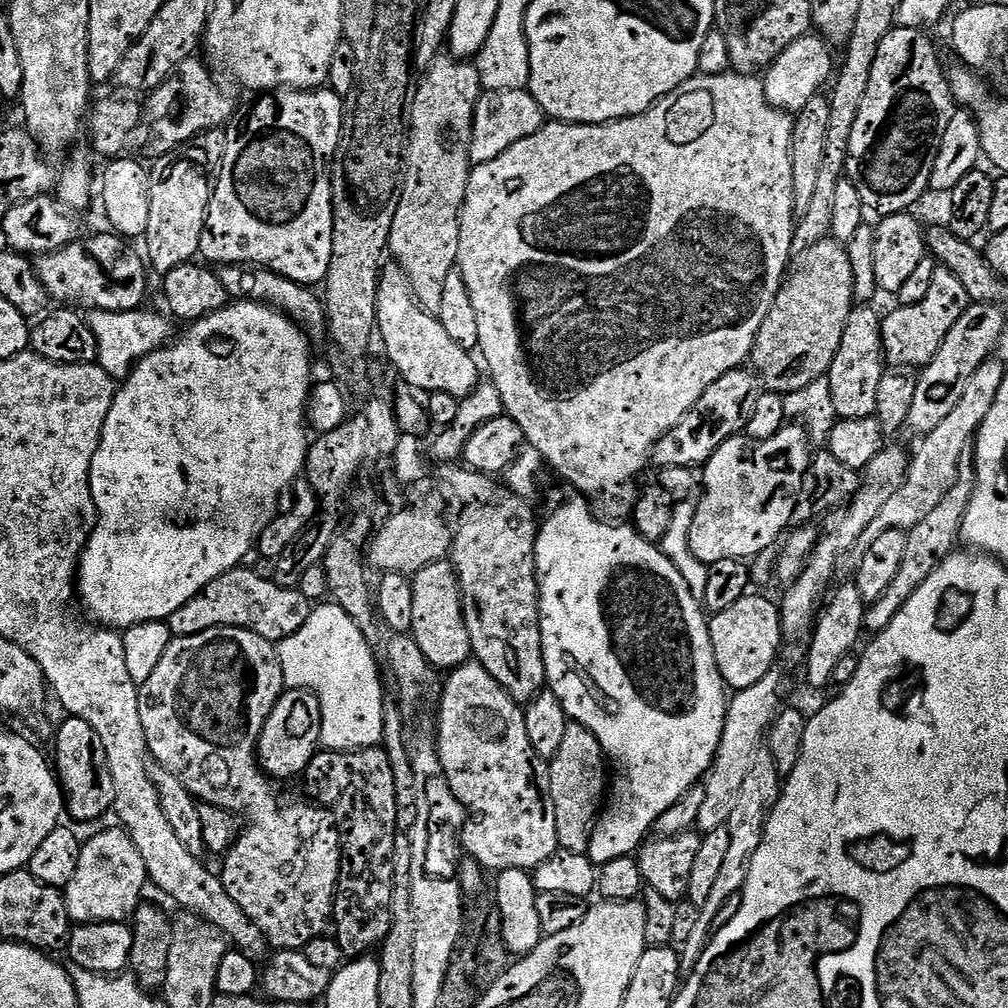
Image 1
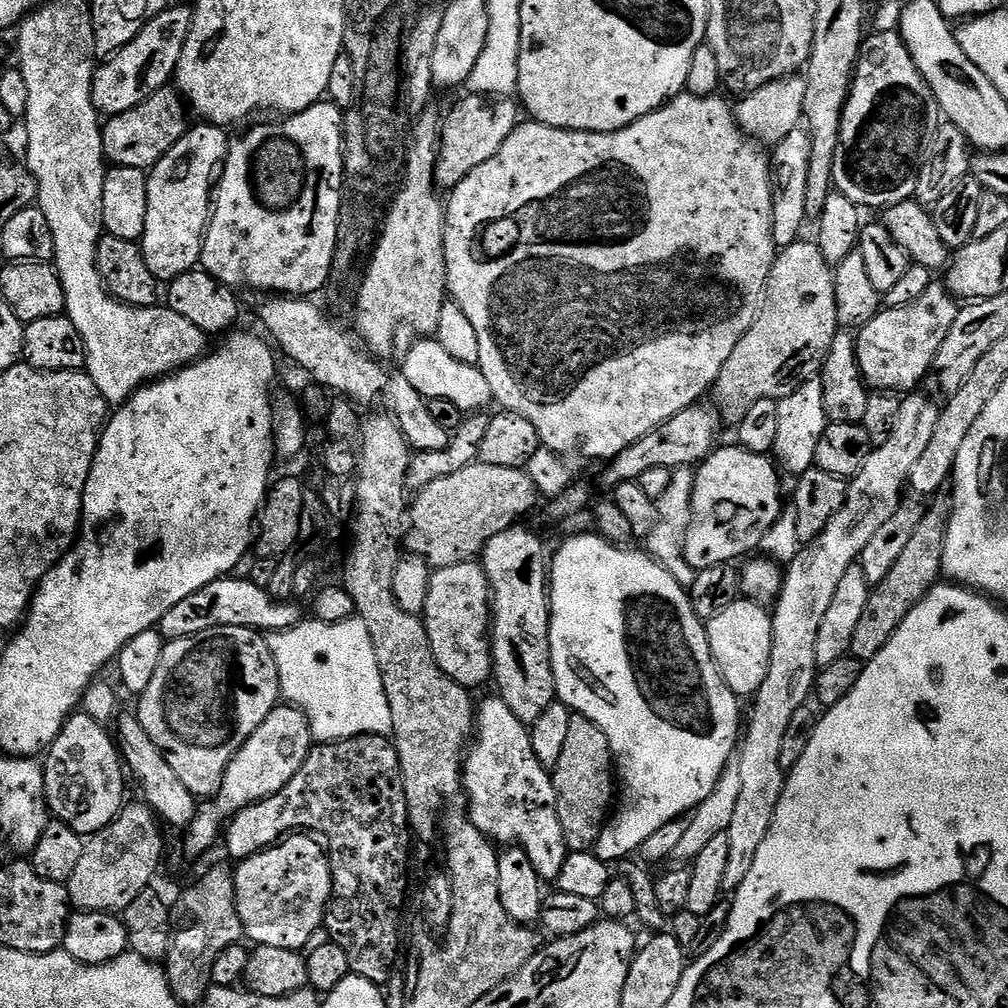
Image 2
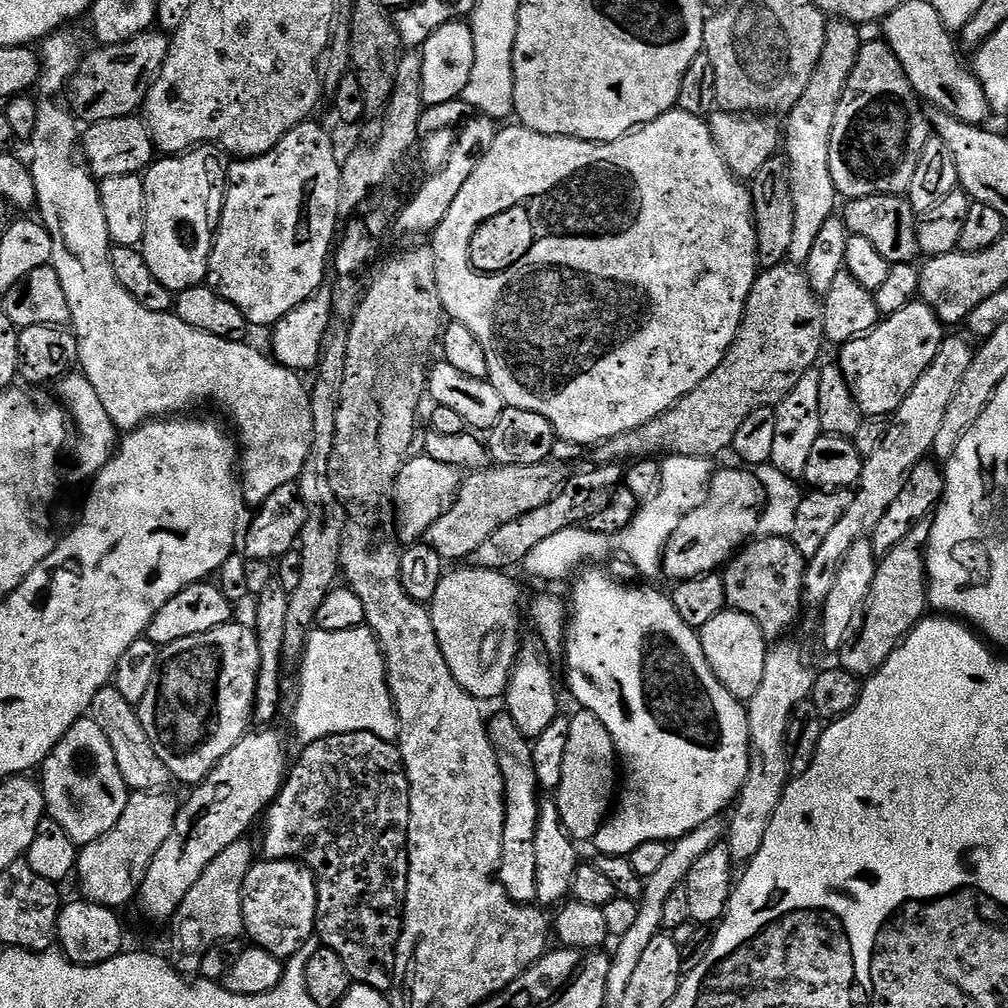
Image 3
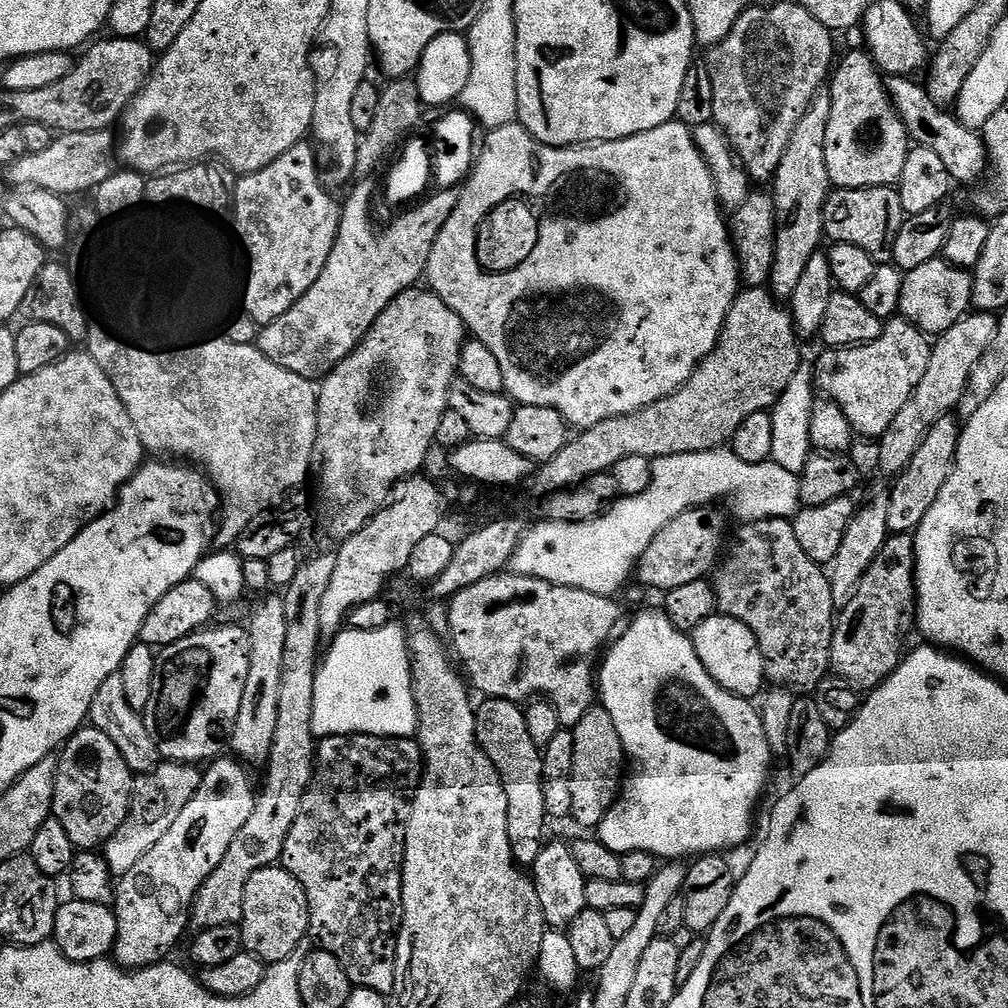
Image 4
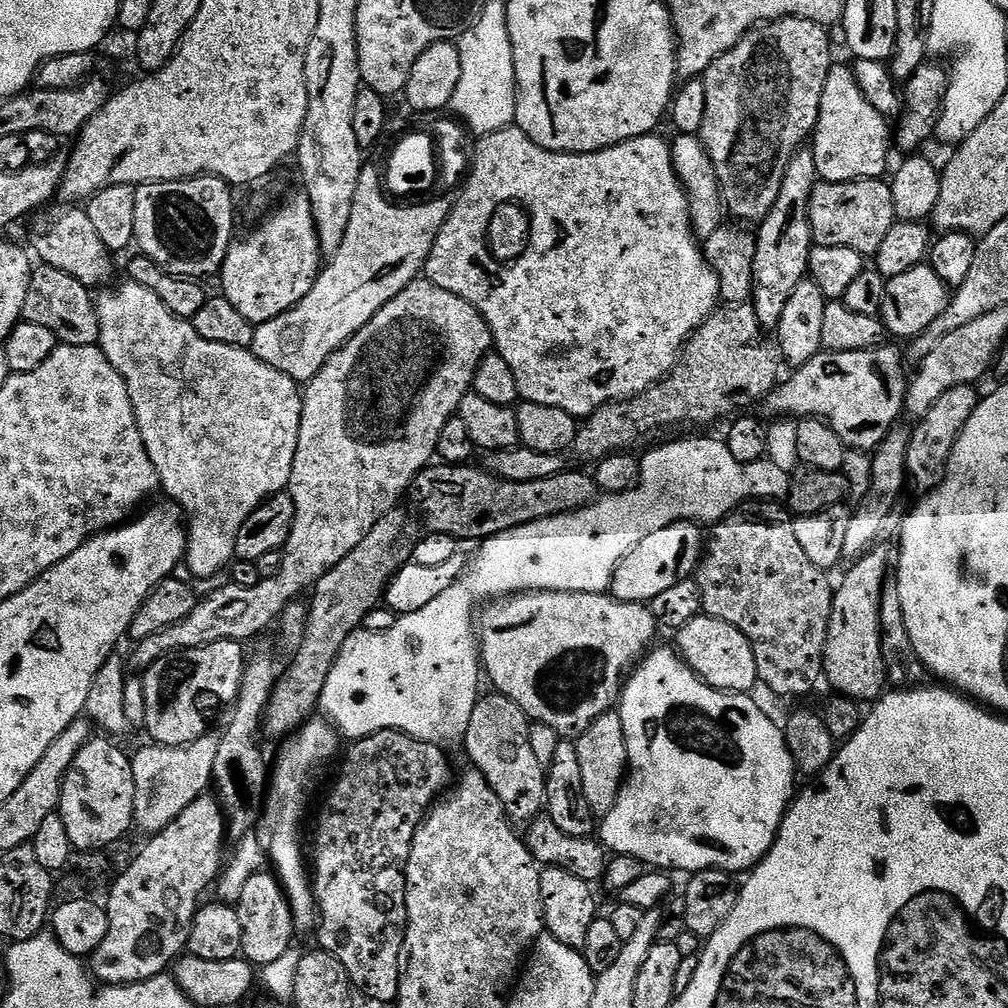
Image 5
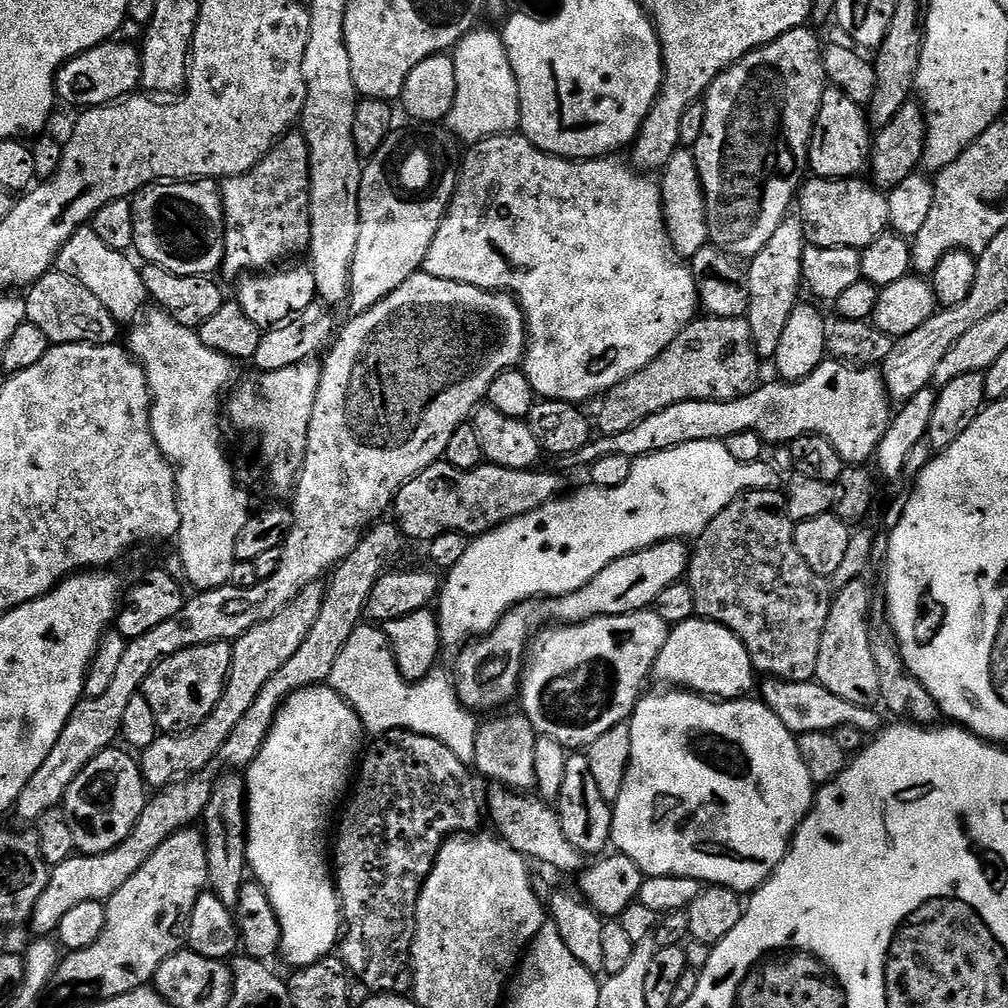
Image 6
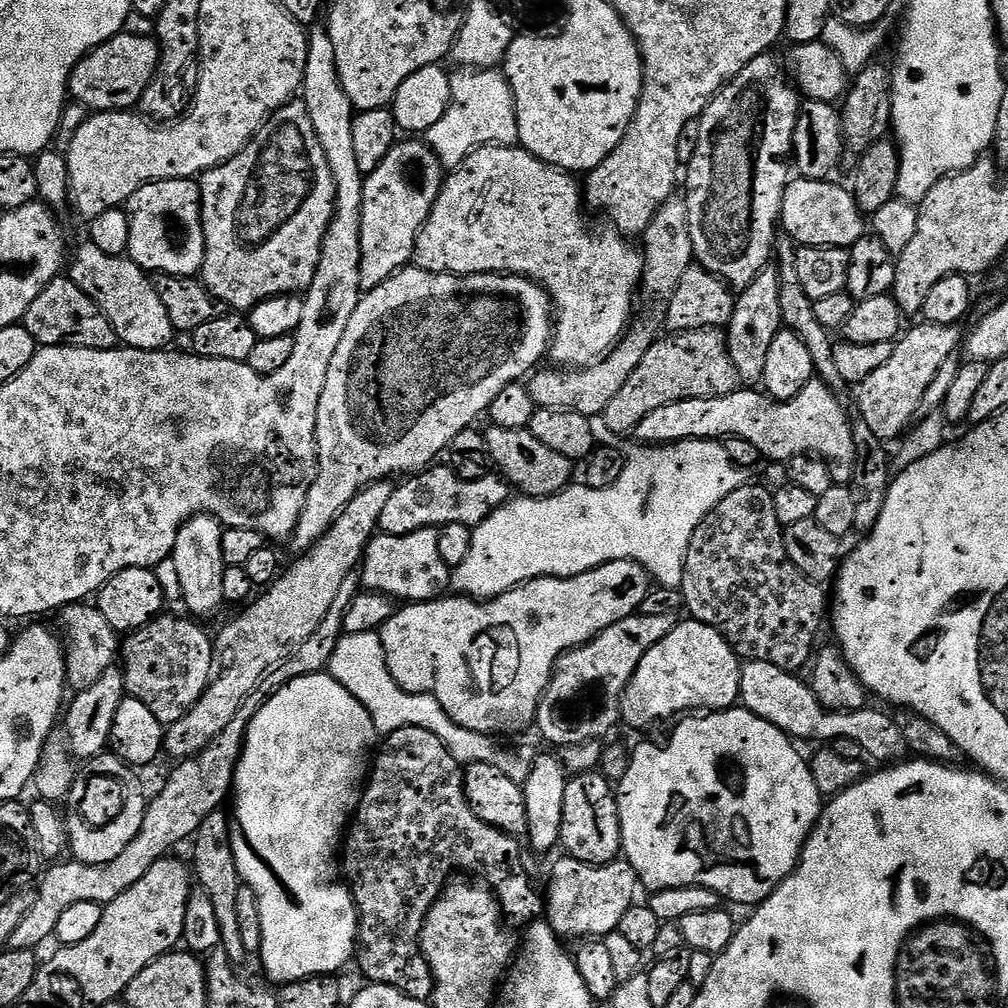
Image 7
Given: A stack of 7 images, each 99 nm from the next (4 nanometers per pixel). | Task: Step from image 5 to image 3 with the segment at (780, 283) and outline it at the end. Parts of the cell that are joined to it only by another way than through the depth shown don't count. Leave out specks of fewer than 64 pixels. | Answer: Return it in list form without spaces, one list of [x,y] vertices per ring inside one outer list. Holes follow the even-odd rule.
[[[832,18],[827,21],[827,26],[818,66],[814,66],[814,74],[810,74],[810,82],[806,82],[806,90],[802,90],[802,98],[798,98],[791,112],[787,113],[788,125],[785,123],[782,128],[782,152],[788,161],[790,198],[794,200],[794,234],[788,260],[797,266],[808,261],[822,225],[837,211],[838,193],[834,178],[830,178],[830,134],[834,134],[838,102],[842,102],[842,90],[846,90],[850,70],[854,70],[861,46],[857,25]]]

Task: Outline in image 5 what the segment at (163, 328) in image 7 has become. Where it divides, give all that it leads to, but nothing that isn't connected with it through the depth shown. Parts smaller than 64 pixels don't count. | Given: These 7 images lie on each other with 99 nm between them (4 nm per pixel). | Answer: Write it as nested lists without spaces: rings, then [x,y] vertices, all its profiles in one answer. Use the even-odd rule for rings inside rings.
[[[68,206],[45,232],[37,234],[34,256],[41,265],[62,270],[78,278],[90,290],[99,289],[99,284],[112,276],[113,253],[108,251],[102,238],[98,238],[97,230],[90,223],[87,211],[80,206]]]

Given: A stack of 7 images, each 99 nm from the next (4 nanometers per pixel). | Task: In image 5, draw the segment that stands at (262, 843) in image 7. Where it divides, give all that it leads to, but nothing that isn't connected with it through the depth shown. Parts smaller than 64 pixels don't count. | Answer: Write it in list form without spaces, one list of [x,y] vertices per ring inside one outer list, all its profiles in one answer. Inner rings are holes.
[[[309,719],[287,741],[289,744],[285,746],[284,753],[277,758],[276,764],[274,760],[274,767],[270,772],[270,791],[267,793],[266,807],[262,812],[263,823],[264,820],[268,823],[268,832],[272,835],[266,840],[270,864],[280,883],[284,885],[292,913],[296,916],[296,927],[300,930],[310,927],[311,924],[313,927],[318,920],[310,868],[309,865],[308,868],[304,865],[304,852],[300,849],[300,815],[303,814],[304,803],[308,800],[308,775],[319,764],[326,763],[335,754],[336,747],[342,743],[335,727],[327,719],[316,719]]]

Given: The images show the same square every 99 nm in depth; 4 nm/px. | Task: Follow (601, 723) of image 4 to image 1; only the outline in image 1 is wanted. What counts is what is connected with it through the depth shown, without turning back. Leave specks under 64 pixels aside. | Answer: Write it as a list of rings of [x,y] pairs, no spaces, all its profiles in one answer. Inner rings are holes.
[[[569,723],[558,754],[549,763],[549,772],[559,849],[563,853],[574,853],[575,856],[587,855],[590,838],[602,810],[608,786],[606,758],[599,742],[580,724]]]

